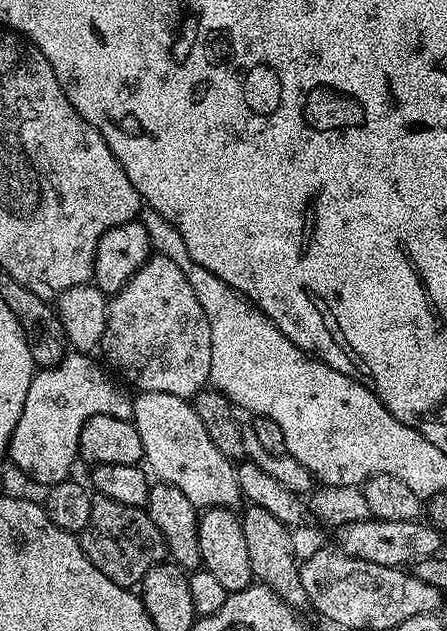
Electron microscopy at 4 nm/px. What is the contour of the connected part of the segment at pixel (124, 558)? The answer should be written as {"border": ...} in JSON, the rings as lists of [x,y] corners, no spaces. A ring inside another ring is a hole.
{"border":[[[103,495],[94,499],[91,518],[79,533],[79,539],[82,550],[95,566],[95,570],[107,574],[107,578],[111,578],[111,582],[121,588],[132,589],[140,585],[147,570],[162,563],[167,556],[163,534],[159,534],[159,526],[151,522],[144,507],[127,506]]]}

